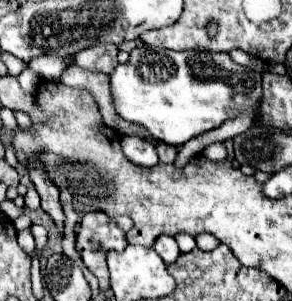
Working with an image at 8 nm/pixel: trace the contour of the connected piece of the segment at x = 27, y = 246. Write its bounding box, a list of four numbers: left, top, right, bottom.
[18,229,34,255]

